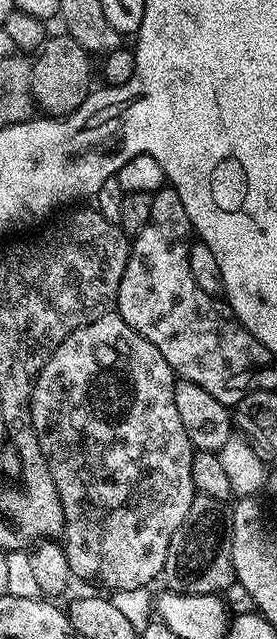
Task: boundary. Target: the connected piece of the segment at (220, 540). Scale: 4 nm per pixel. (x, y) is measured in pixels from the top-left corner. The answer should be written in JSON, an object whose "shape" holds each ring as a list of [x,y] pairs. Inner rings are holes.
{"shape":[[[197,494],[195,501],[190,505],[190,513],[186,513],[186,521],[182,521],[182,525],[178,525],[178,533],[174,533],[174,537],[170,537],[170,549],[166,553],[166,565],[164,566],[164,574],[162,576],[167,590],[180,591],[183,595],[220,595],[228,586],[236,583],[236,574],[234,573],[234,561],[232,560],[232,521],[230,511],[223,502],[215,500],[206,494]]]}

